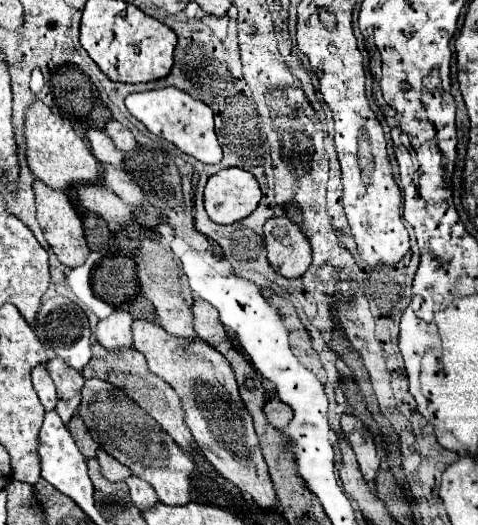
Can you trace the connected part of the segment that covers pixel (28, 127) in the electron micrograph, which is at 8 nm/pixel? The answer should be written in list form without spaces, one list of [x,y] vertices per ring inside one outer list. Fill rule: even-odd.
[[[35,99],[25,111],[25,141],[27,141],[27,165],[37,179],[55,189],[69,189],[75,183],[93,183],[99,175],[99,163],[93,157],[85,141],[75,133],[71,121]]]

